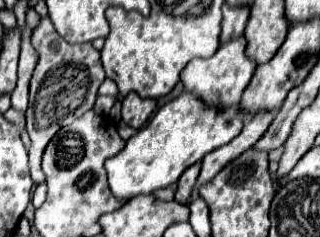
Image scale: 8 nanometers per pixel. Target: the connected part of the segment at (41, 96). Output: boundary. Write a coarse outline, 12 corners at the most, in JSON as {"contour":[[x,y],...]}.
{"contour":[[49,17],[29,91],[29,167],[45,181],[51,137],[93,109],[105,79],[91,43],[69,45]]}

